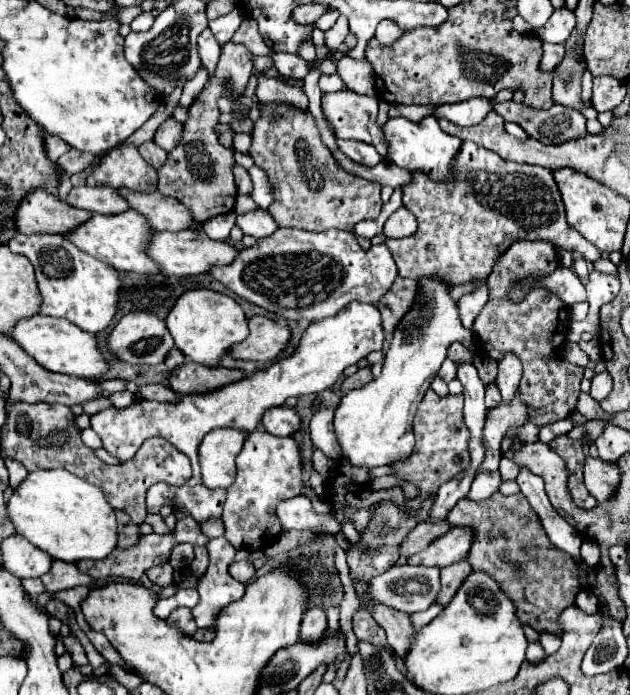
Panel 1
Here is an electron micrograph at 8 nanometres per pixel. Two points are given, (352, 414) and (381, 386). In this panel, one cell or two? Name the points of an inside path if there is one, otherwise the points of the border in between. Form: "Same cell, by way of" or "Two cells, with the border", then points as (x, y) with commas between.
Same cell, by way of (372, 403)

